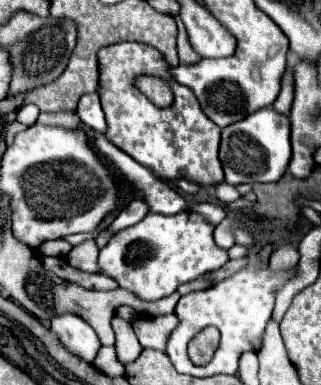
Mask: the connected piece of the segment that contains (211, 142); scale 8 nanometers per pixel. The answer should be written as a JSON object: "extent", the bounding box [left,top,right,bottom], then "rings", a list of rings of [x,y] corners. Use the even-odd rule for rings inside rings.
{"extent":[97,41,223,185],"rings":[[[123,41],[117,45],[109,45],[103,47],[97,53],[99,59],[99,73],[101,73],[101,83],[99,83],[99,95],[101,95],[101,105],[107,117],[107,133],[105,137],[121,147],[127,155],[131,155],[133,159],[137,159],[141,165],[149,167],[157,177],[161,179],[193,179],[199,185],[217,185],[223,181],[223,169],[217,157],[219,151],[219,137],[221,137],[221,129],[201,111],[201,105],[195,97],[195,93],[189,87],[179,85],[171,75],[169,75],[169,65],[163,59],[163,55],[147,45],[147,43],[137,43],[137,41]],[[139,75],[151,75],[151,77],[159,77],[163,81],[169,83],[171,91],[173,91],[173,105],[171,107],[157,107],[153,105],[137,87],[135,87],[135,79]]]}

